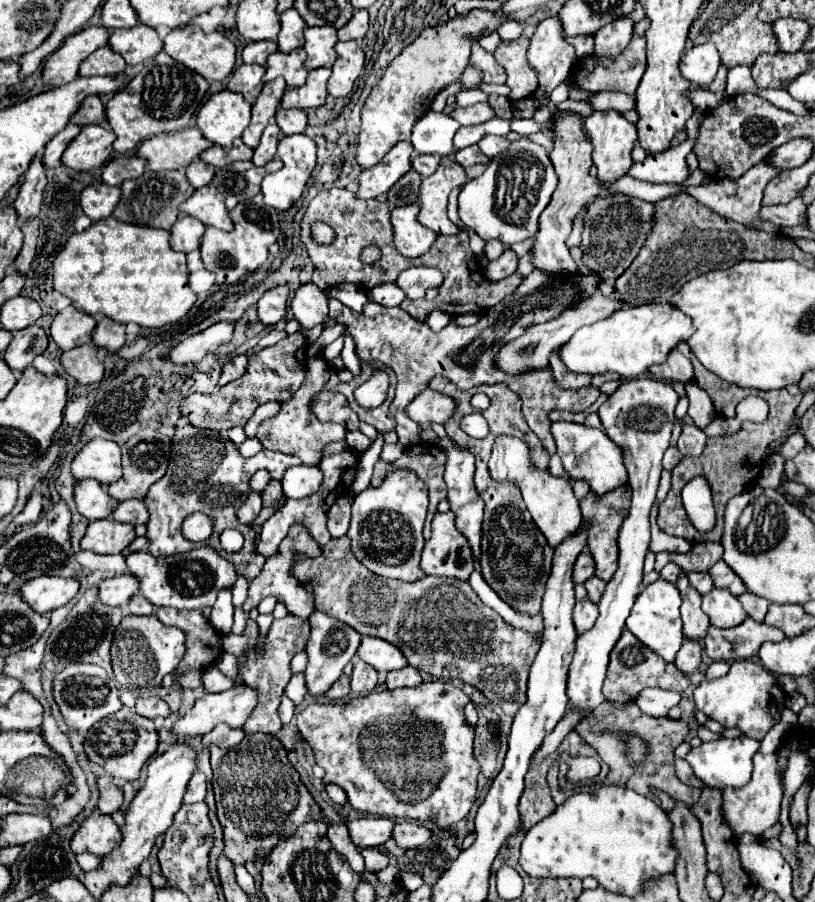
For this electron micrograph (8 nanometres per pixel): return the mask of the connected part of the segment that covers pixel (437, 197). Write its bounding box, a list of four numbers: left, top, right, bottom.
[418,156,468,234]

